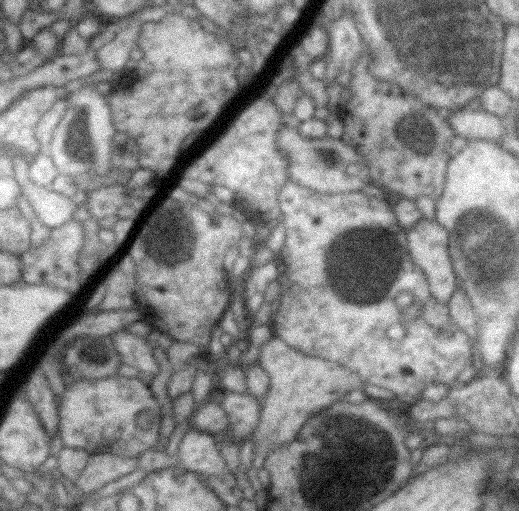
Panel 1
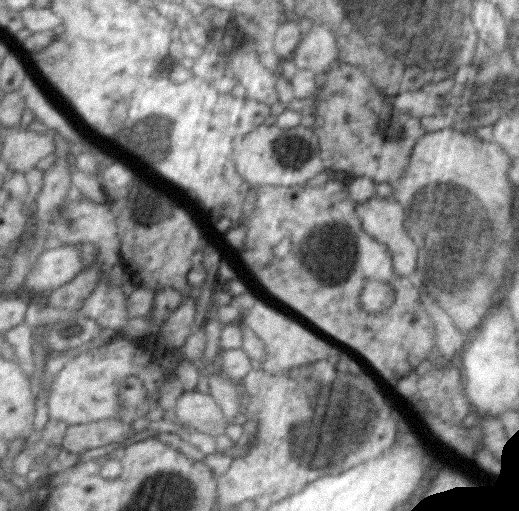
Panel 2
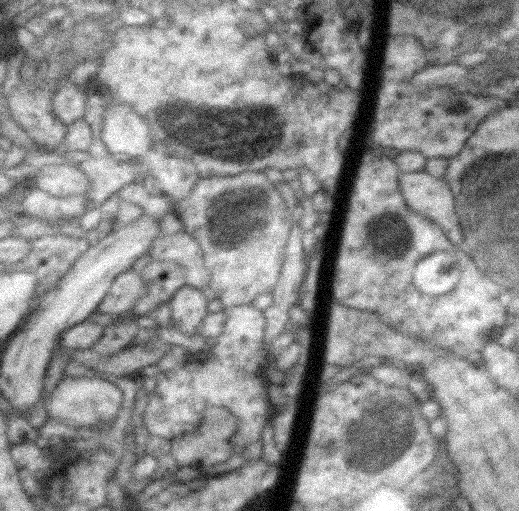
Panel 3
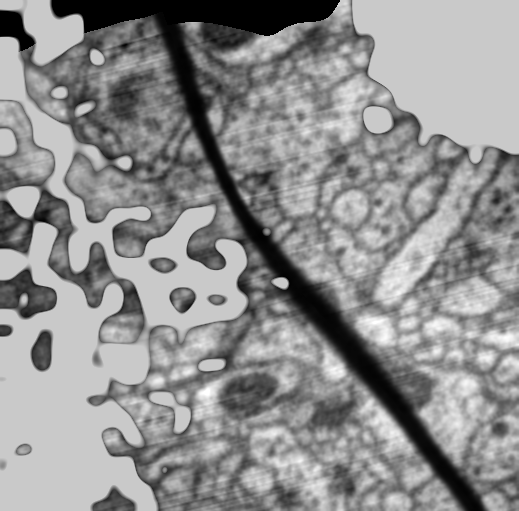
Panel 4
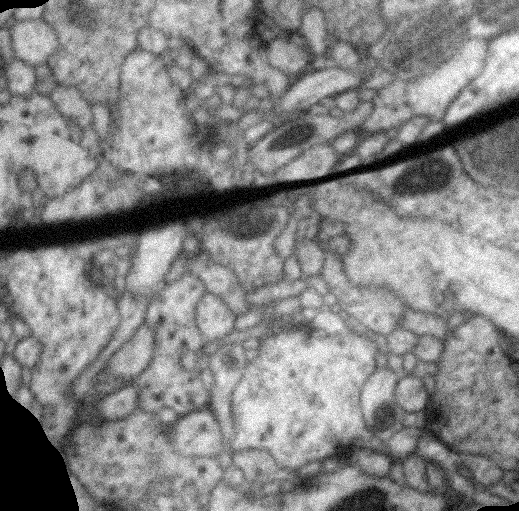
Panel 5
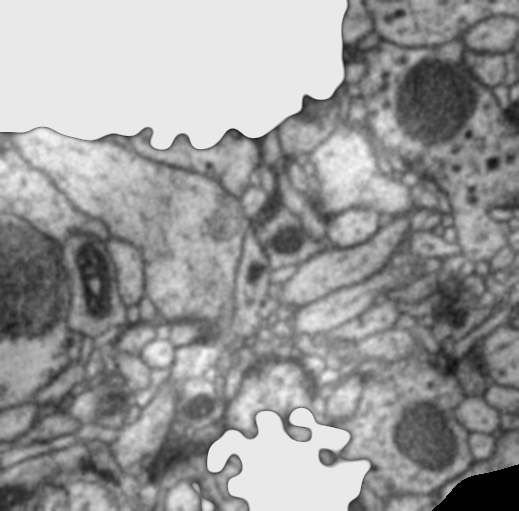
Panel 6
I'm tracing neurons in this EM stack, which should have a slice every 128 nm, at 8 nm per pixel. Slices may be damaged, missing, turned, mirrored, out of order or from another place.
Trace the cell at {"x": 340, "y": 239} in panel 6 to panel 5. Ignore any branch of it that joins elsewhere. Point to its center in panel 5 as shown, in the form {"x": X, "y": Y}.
{"x": 162, "y": 239}

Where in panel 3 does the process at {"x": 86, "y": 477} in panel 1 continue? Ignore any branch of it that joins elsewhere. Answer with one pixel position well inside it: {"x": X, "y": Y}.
{"x": 211, "y": 445}

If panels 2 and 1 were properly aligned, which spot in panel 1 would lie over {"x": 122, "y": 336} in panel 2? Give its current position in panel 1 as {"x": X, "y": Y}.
{"x": 137, "y": 372}

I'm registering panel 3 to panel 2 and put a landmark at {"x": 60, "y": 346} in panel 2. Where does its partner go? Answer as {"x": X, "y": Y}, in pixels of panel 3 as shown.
{"x": 152, "y": 360}

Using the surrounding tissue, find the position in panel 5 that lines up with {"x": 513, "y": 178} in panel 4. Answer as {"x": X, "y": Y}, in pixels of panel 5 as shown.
{"x": 69, "y": 373}

